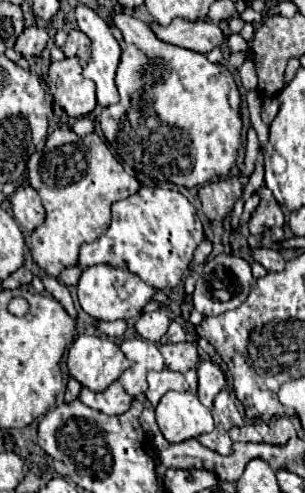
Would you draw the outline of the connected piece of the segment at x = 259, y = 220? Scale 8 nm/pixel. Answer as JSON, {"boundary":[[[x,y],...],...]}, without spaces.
{"boundary":[[[260,186],[258,196],[260,196],[260,204],[252,212],[250,234],[262,234],[268,228],[284,226],[284,212],[276,202],[274,194],[266,186]]]}

